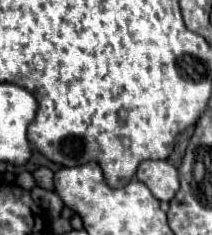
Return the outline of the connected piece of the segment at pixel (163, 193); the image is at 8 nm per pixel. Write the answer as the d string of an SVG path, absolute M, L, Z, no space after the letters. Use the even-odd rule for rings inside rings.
M145 160L137 168L137 180L147 184L159 200L171 200L179 190L179 172L167 160Z

